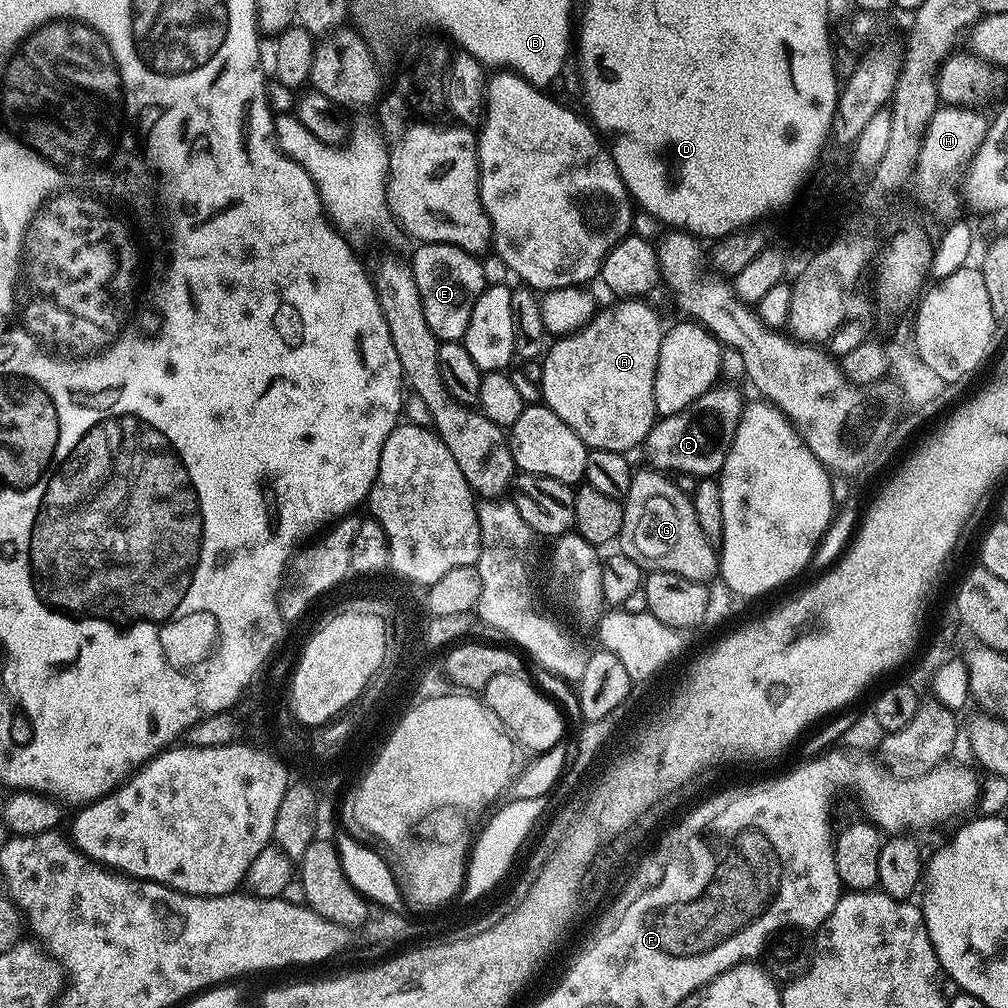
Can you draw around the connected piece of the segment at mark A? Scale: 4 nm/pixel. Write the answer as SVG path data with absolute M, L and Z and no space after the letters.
M620 298L609 308L601 307L588 323L576 332L570 332L551 341L542 363L542 400L554 410L589 449L614 450L625 454L631 448L639 449L650 434L658 417L654 402L654 378L658 370L658 350L666 331L660 325L660 316L644 298Z

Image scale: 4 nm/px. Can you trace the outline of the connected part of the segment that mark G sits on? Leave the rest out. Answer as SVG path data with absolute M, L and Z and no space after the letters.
M651 466L637 467L630 490L624 495L624 517L618 537L619 551L634 558L640 567L654 572L669 572L704 584L717 575L720 567L718 548L702 534L694 514L692 497L675 484L671 475Z

